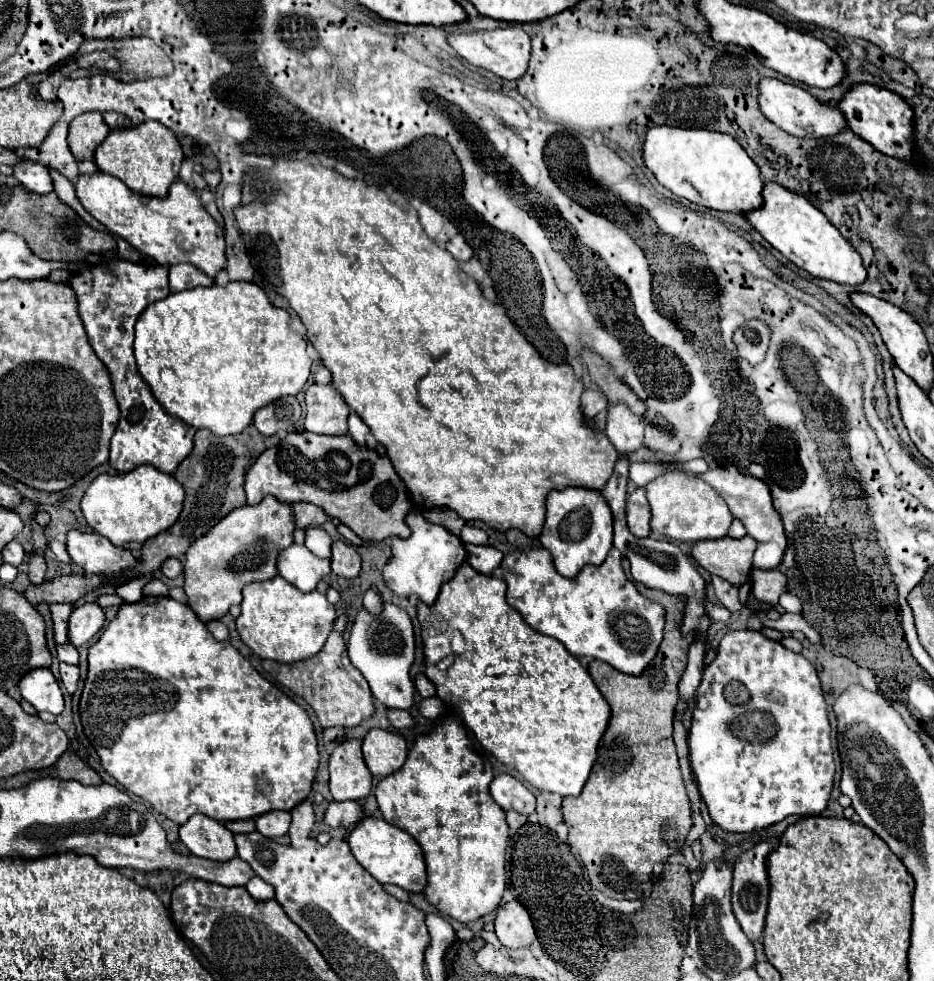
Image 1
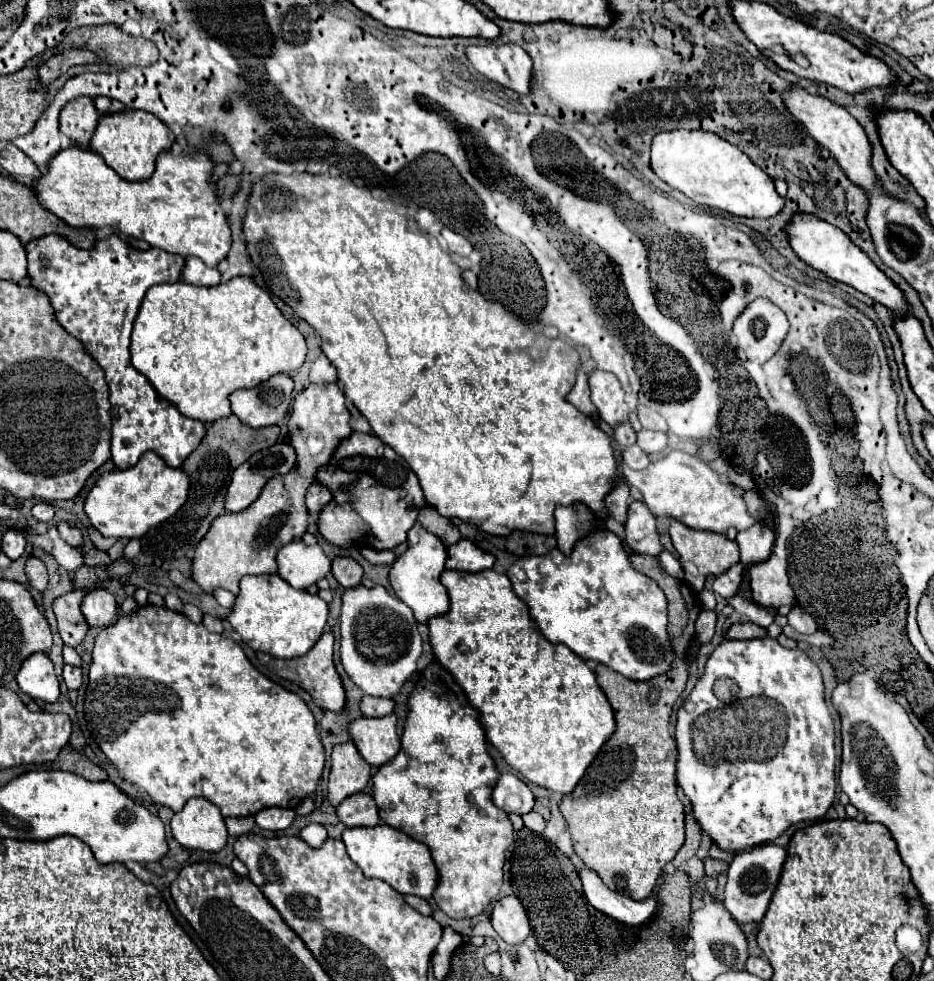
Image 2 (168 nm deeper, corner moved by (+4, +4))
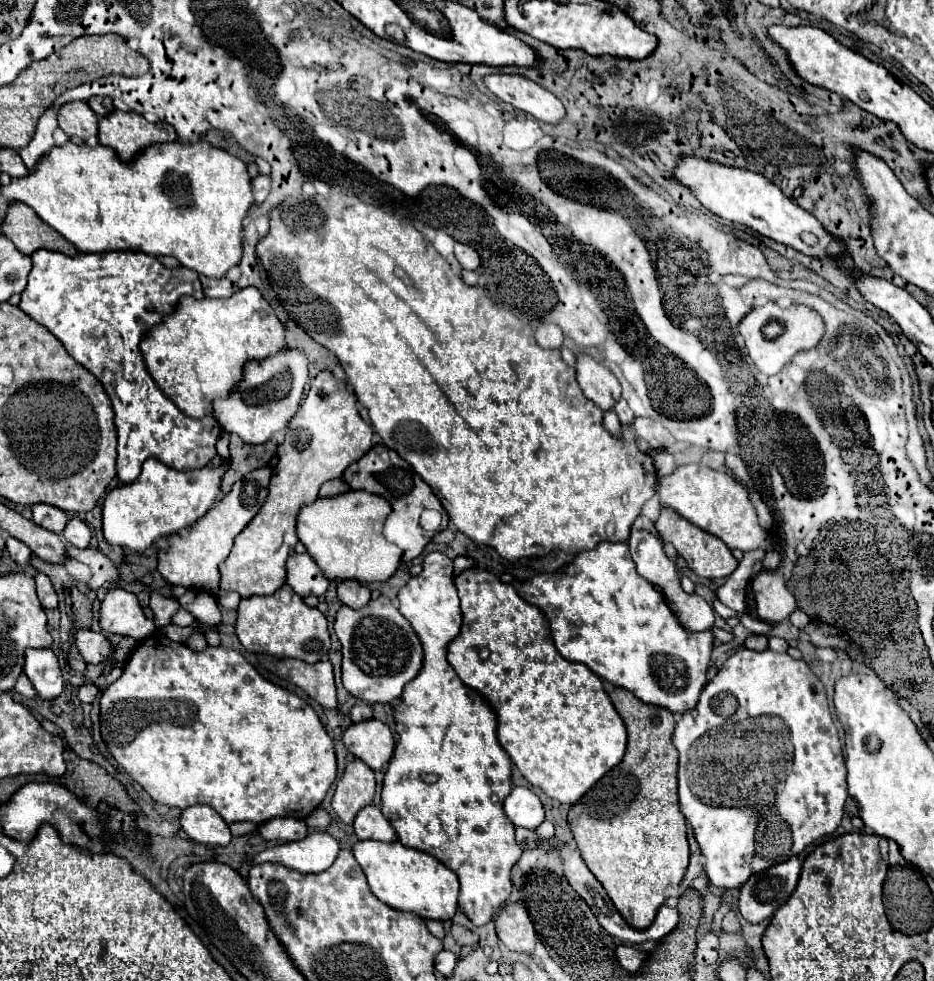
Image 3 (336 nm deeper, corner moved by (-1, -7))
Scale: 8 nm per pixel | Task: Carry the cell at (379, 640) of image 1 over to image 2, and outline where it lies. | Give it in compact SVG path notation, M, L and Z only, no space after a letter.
M381 584L373 588L357 586L343 592L341 604L341 664L349 678L371 696L391 698L417 670L421 656L421 634L407 604L391 596Z

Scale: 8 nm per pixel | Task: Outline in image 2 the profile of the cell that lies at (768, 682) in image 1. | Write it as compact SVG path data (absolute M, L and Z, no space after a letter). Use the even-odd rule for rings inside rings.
M765 636L765 638L753 638L753 640L725 640L721 642L713 654L709 656L707 660L707 666L705 666L705 672L703 676L699 678L699 682L695 684L693 692L689 694L689 698L683 702L679 714L677 714L677 732L675 732L675 740L677 740L677 784L679 788L685 792L685 796L689 798L691 806L693 806L693 818L697 820L697 824L709 834L709 838L713 840L713 844L717 848L721 848L723 852L743 852L743 850L749 850L749 848L755 848L755 846L761 846L761 844L767 844L767 842L773 842L775 838L779 838L791 824L797 824L797 822L815 822L815 820L821 820L827 810L831 808L833 800L835 800L835 788L837 788L837 782L835 782L835 746L833 746L833 718L827 710L827 704L825 704L825 698L823 698L823 680L821 680L821 672L817 668L817 664L805 654L801 652L799 648L795 650L789 650L789 648L783 648L777 640ZM735 704L739 704L735 708ZM697 720L701 722L699 728L707 734L707 742L709 744L721 744L725 746L725 760L719 762L719 764L711 764L707 760L703 760L701 756L695 754L693 750L693 730L695 730L695 724ZM785 722L785 738L781 738L781 724ZM711 732L717 732L717 734L711 734ZM719 738L723 738L719 742Z

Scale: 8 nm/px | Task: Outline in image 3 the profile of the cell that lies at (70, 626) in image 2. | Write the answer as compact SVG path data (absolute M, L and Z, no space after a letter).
M78 629L74 633L76 647L86 663L102 663L110 655L110 641L102 633L94 633L90 629Z

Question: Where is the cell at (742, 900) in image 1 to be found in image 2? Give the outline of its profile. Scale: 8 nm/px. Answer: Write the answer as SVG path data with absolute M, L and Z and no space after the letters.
M763 844L755 850L741 852L733 858L727 878L733 878L733 918L737 922L761 922L777 888L785 860L787 850L777 844Z

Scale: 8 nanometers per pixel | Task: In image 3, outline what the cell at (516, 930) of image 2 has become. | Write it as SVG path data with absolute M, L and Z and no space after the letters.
M508 903L496 917L498 939L518 953L532 953L536 945L536 931L528 911L518 903Z

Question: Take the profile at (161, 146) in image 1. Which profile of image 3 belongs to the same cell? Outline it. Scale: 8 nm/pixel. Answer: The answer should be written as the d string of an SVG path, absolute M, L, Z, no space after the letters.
M114 111L100 119L98 143L116 151L122 163L132 163L134 157L154 143L176 141L176 131L168 123L150 123L138 113Z

